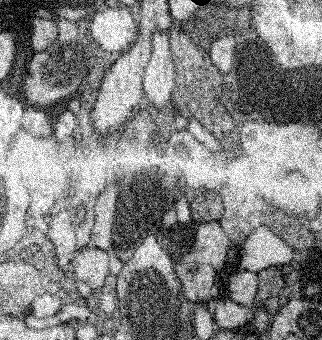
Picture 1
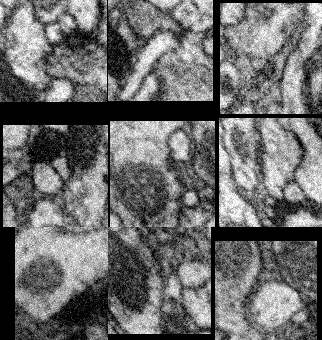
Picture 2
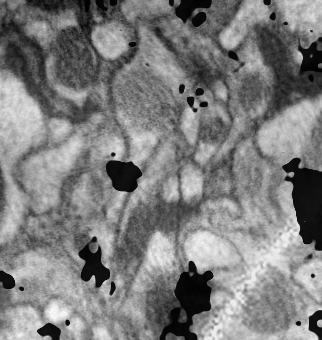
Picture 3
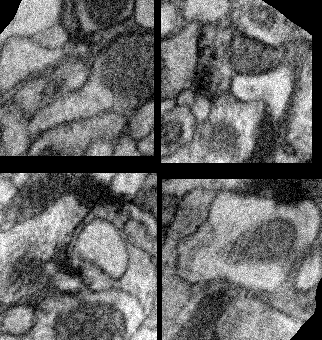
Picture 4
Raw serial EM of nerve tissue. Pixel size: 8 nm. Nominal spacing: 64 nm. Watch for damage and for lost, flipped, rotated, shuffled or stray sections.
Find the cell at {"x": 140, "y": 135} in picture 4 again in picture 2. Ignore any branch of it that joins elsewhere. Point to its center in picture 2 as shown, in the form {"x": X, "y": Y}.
{"x": 82, "y": 4}

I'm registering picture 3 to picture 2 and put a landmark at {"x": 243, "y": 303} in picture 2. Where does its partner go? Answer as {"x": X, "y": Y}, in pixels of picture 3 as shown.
{"x": 137, "y": 52}

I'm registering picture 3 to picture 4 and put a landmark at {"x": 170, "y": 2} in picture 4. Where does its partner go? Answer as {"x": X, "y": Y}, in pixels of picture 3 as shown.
{"x": 111, "y": 20}

